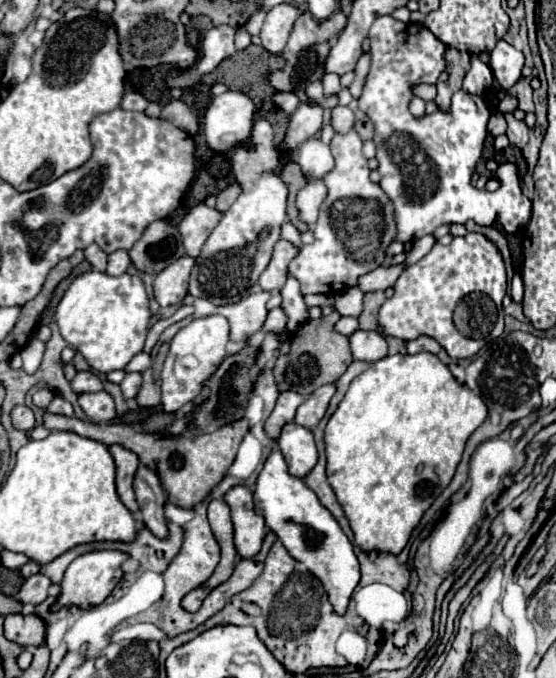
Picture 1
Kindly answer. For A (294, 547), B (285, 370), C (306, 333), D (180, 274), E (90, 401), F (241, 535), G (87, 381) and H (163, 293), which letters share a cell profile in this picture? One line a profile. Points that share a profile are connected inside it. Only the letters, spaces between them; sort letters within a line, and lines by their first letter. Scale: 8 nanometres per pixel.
A
B C
D H
E
F
G

